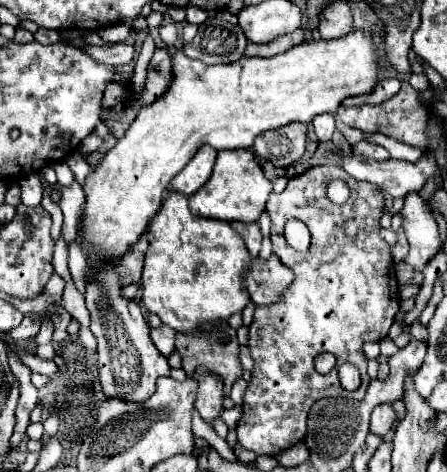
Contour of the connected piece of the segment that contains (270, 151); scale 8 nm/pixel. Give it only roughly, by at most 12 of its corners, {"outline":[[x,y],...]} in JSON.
{"outline":[[293,121],[255,139],[253,151],[275,167],[305,153],[307,125]]}

